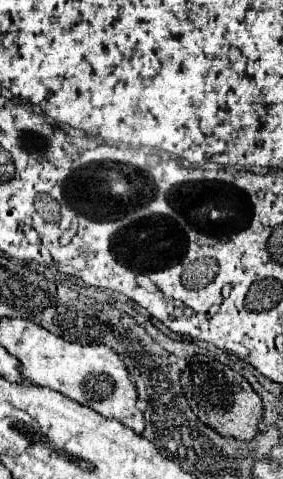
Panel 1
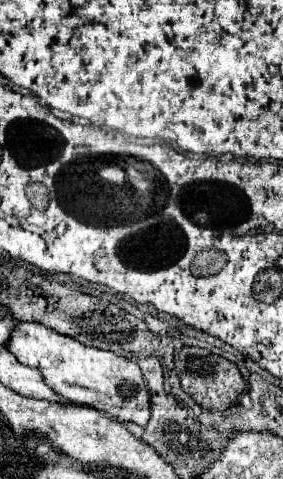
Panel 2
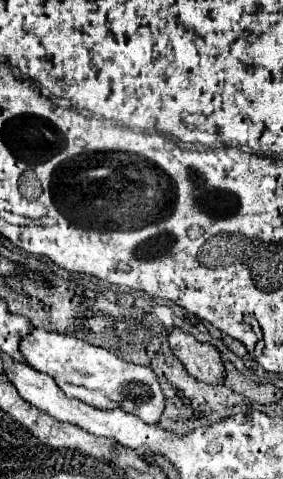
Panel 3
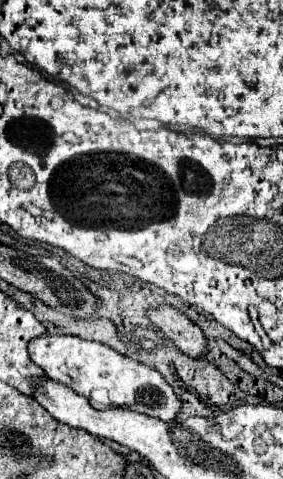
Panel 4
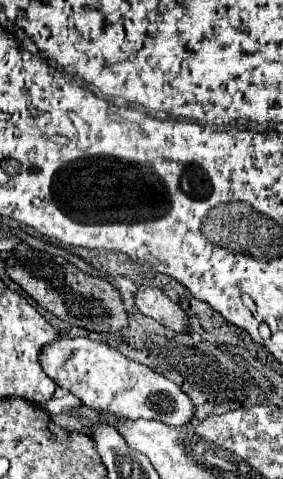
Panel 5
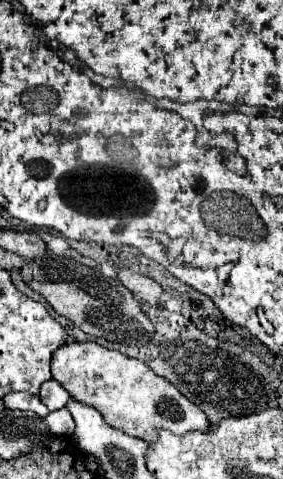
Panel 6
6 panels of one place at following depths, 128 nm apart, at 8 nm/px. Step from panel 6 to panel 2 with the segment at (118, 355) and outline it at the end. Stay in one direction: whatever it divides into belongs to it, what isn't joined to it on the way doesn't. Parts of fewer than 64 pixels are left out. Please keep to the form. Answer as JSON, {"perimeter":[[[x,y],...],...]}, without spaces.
{"perimeter":[[[20,322],[12,330],[6,348],[18,358],[18,362],[38,368],[44,382],[62,398],[106,412],[120,422],[134,422],[142,428],[148,424],[150,392],[144,384],[140,368],[134,362],[116,356],[110,350],[84,346],[78,340],[58,334],[38,322]]]}

